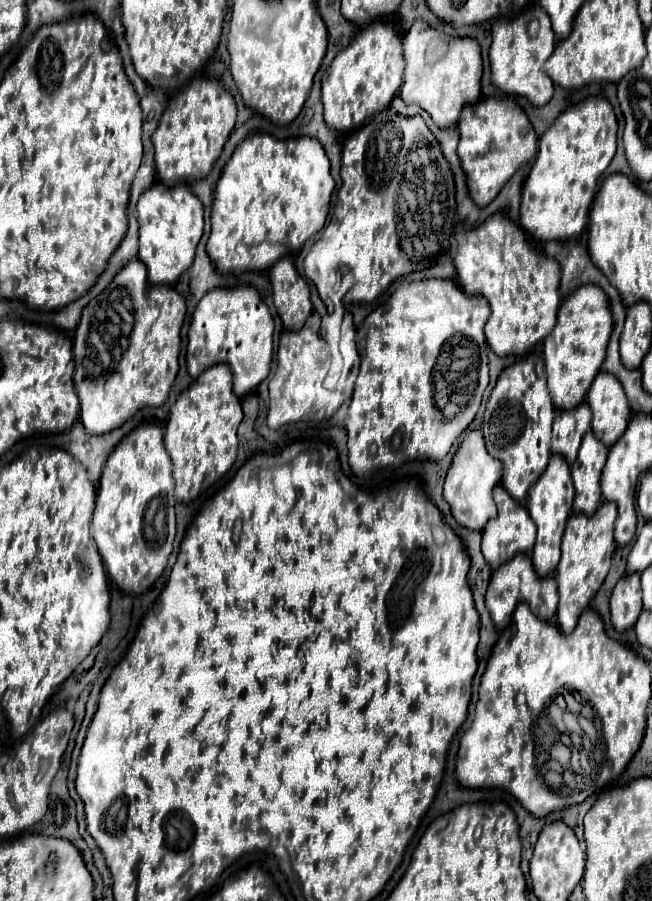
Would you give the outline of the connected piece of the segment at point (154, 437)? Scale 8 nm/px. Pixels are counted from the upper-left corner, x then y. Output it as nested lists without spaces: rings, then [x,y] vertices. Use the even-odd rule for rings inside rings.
[[[140,424],[108,456],[98,484],[92,538],[110,580],[124,592],[146,592],[162,574],[176,534],[172,462],[162,442],[162,428]]]

